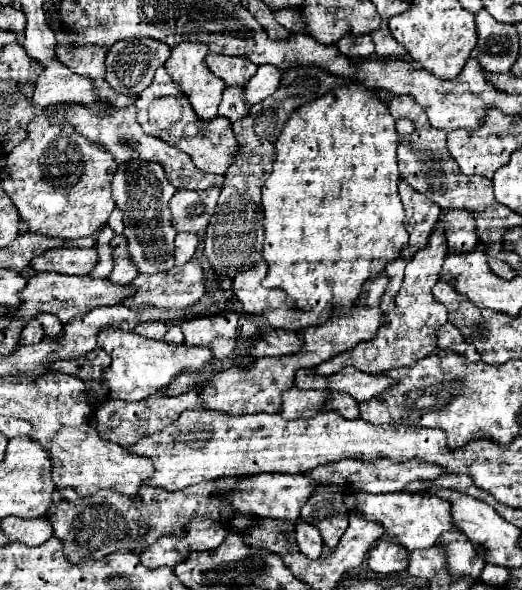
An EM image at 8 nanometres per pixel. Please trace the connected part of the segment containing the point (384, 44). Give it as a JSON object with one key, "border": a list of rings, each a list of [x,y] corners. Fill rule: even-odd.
{"border":[[[382,20],[380,28],[376,32],[370,34],[374,44],[376,44],[376,54],[382,58],[404,58],[406,56],[406,48],[400,46],[392,34],[388,32],[388,20]]]}

